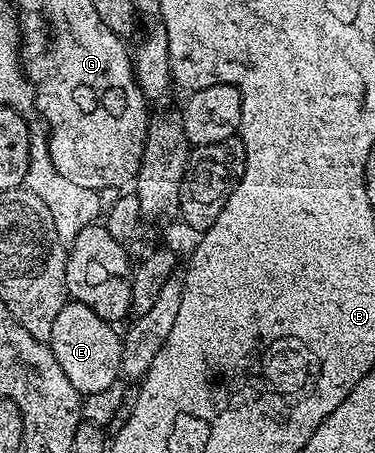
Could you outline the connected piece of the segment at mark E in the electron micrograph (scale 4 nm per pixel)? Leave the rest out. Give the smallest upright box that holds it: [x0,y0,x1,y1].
[47,300,123,395]

